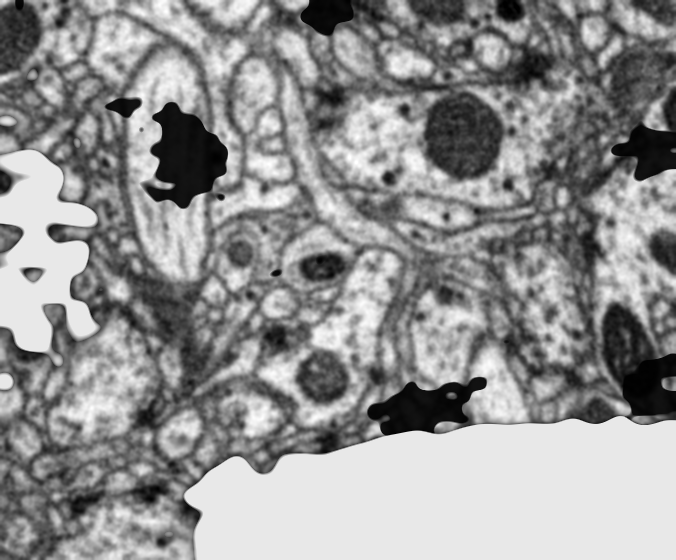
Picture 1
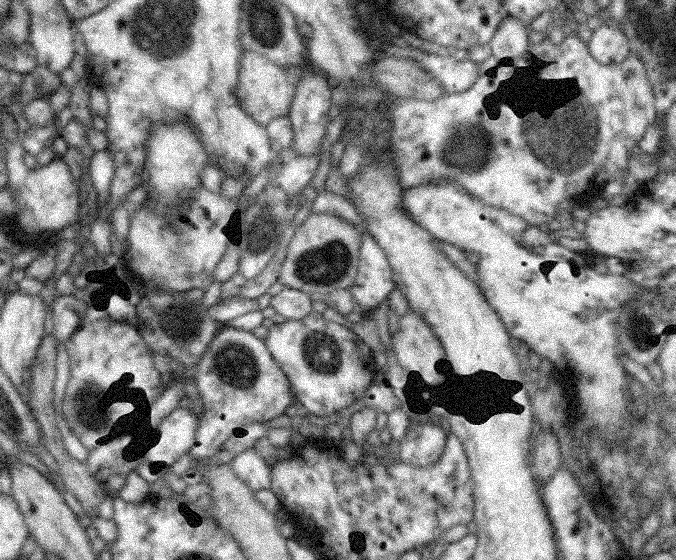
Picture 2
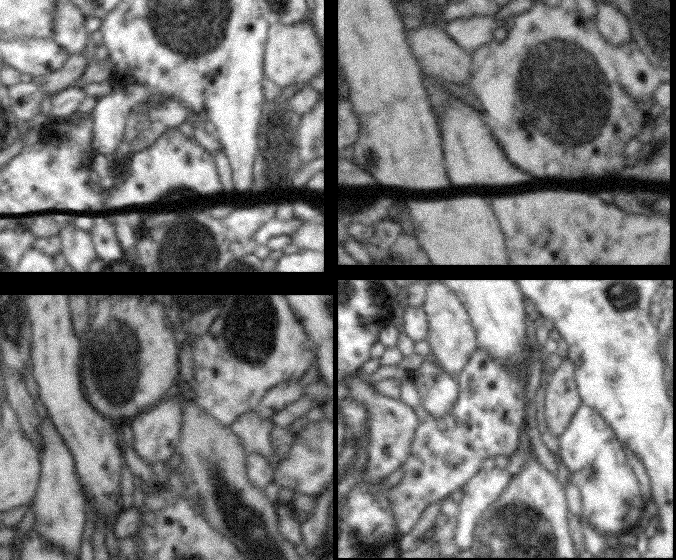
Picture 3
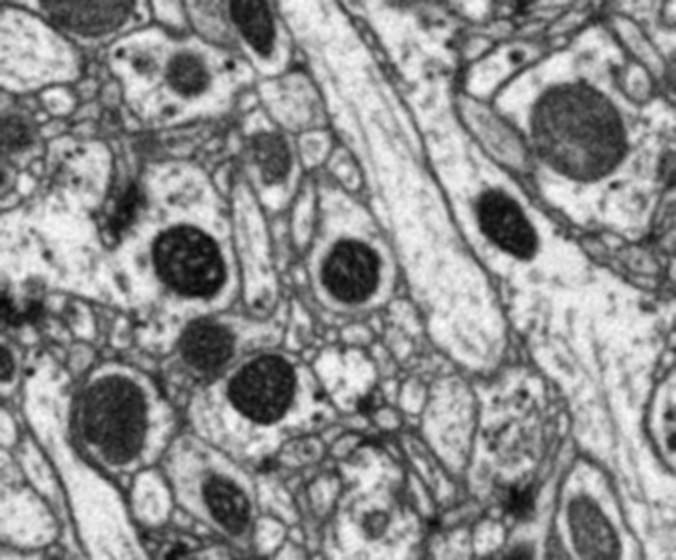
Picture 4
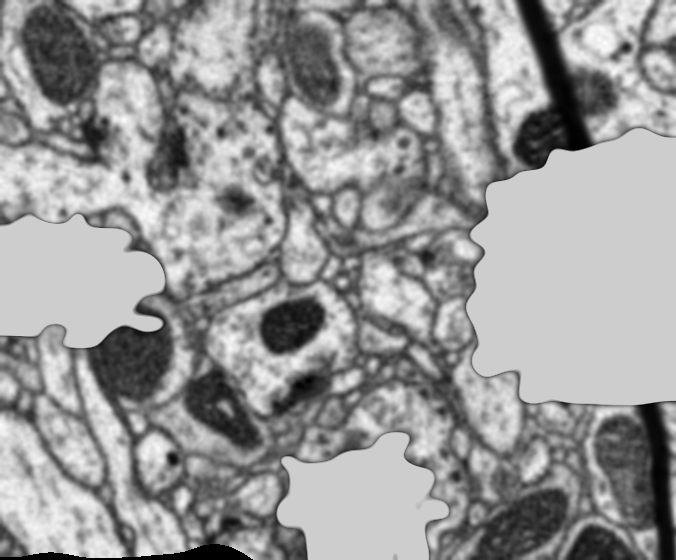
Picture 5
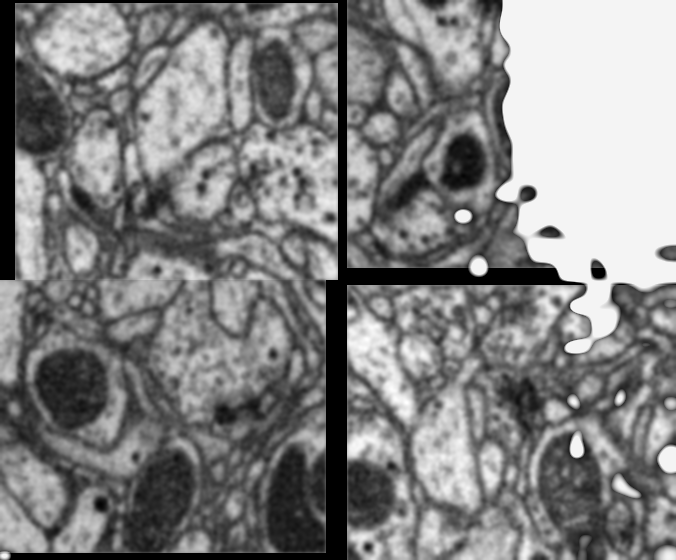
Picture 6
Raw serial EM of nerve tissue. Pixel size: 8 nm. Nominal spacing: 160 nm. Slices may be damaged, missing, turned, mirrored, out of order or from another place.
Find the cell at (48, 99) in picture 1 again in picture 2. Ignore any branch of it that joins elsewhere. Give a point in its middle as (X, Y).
(50, 32)

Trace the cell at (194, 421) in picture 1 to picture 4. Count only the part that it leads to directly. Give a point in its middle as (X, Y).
(151, 500)

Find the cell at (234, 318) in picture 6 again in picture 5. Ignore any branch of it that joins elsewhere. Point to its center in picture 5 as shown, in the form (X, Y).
(304, 254)

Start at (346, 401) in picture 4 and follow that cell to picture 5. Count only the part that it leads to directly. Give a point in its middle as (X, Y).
(385, 292)

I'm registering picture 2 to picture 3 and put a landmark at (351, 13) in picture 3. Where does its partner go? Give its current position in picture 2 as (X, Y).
(343, 49)

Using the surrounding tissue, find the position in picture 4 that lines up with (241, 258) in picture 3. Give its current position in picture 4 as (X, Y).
(262, 353)

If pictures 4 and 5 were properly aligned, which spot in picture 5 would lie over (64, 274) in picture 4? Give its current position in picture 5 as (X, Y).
(110, 204)

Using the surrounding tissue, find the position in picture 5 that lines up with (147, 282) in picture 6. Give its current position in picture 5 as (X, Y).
(215, 262)

